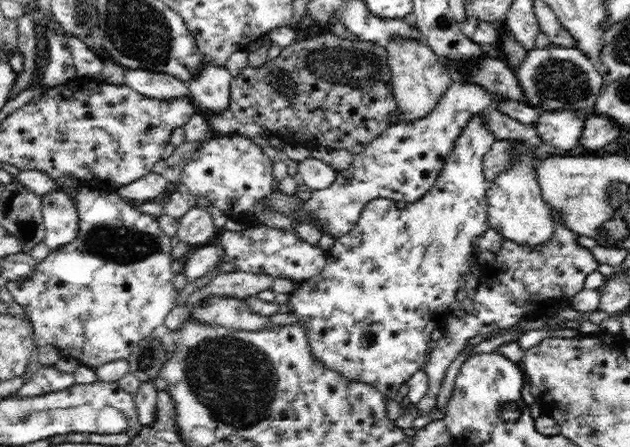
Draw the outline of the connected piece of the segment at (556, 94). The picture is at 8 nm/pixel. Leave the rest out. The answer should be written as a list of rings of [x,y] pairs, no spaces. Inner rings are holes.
[[[549,46],[528,51],[522,66],[515,69],[524,92],[539,96],[539,100],[551,110],[575,110],[591,112],[601,92],[603,78],[594,63],[575,48]]]

